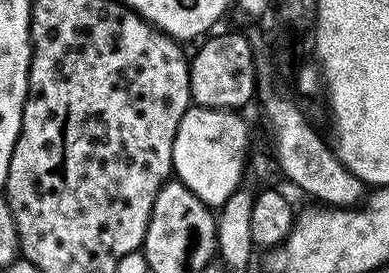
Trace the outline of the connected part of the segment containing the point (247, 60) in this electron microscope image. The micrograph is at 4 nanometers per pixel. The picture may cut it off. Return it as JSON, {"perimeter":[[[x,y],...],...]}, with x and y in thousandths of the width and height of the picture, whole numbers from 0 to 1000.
{"perimeter":[[[630,121],[558,125],[532,136],[517,158],[522,168],[486,216],[488,352],[501,388],[612,410],[625,399],[620,388],[650,377],[658,359],[648,176]]]}

